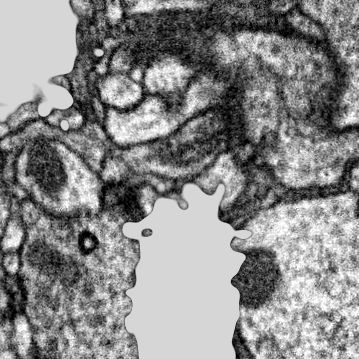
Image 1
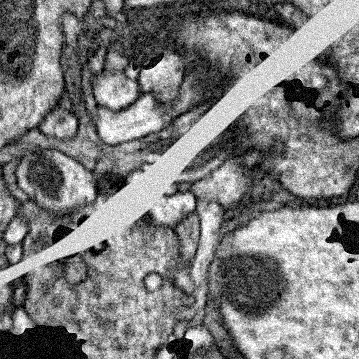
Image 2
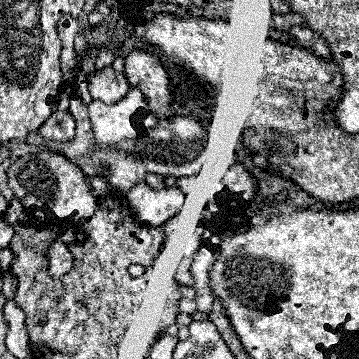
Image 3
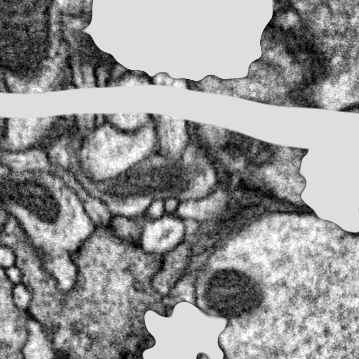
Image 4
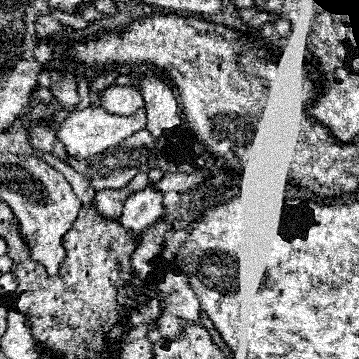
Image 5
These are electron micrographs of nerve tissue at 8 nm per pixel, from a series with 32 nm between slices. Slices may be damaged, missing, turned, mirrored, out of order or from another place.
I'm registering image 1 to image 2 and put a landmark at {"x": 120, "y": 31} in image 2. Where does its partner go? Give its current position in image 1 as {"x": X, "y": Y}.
{"x": 121, "y": 39}

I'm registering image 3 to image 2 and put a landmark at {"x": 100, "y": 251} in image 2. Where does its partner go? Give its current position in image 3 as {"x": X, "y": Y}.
{"x": 84, "y": 243}

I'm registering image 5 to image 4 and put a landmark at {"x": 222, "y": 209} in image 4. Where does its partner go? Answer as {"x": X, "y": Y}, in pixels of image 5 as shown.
{"x": 206, "y": 187}

